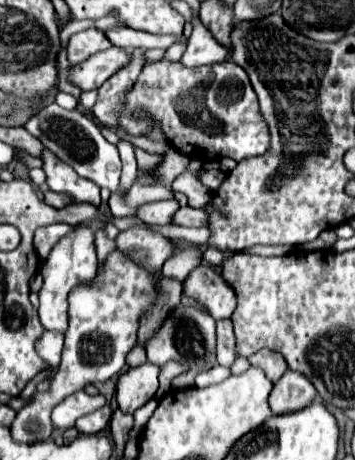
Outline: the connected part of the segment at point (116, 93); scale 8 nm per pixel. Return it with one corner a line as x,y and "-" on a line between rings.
135,47
131,49
131,61
127,67
119,69
115,75
111,75
99,89
97,89
97,103
93,107
93,113
97,115
99,121
105,125
119,129
117,127
117,113
119,107
123,105
123,97
127,95
127,87
137,79
139,71
143,69
143,49

